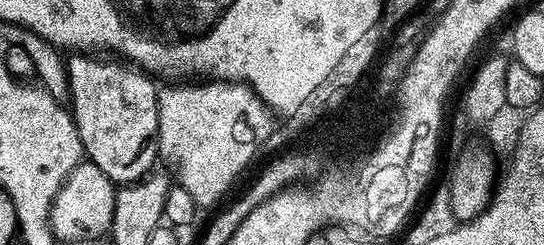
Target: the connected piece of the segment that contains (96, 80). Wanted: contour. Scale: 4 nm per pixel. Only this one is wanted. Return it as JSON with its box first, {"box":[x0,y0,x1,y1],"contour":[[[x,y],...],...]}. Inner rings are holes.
{"box":[66,52,158,184],"contour":[[[76,52],[66,65],[70,113],[87,161],[97,165],[113,184],[131,184],[149,177],[151,166],[158,162],[157,83],[143,70],[112,56]]]}

